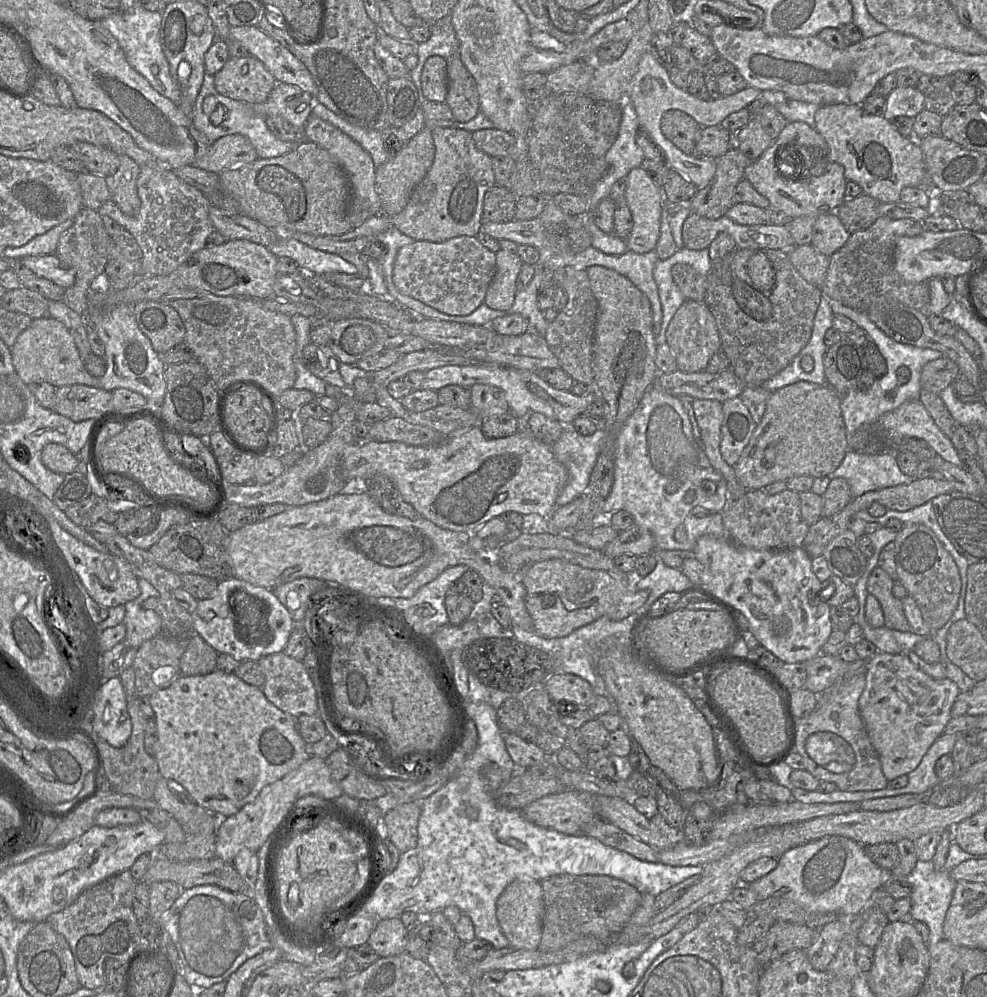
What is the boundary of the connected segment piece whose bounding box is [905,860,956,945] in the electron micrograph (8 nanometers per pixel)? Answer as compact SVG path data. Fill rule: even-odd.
M917 860L914 869L905 877L911 885L909 914L929 928L928 945L944 939L943 923L953 898L956 881L949 872L935 870L932 861Z

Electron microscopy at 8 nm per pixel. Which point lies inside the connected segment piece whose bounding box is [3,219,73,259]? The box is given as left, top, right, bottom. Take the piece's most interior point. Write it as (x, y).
(45, 244)

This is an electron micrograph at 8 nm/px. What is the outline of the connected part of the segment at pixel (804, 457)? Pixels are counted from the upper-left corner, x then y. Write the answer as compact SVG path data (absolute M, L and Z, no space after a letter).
M800 381L773 392L748 445L733 466L746 491L797 476L830 476L848 451L841 399L826 384Z

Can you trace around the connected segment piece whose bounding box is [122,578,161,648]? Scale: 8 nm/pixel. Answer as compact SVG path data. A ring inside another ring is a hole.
M138 579L139 596L127 602L122 624L126 627L124 642L139 648L144 642L161 633L161 618L153 610L144 610L143 602L149 597L159 598L159 592L145 579Z

